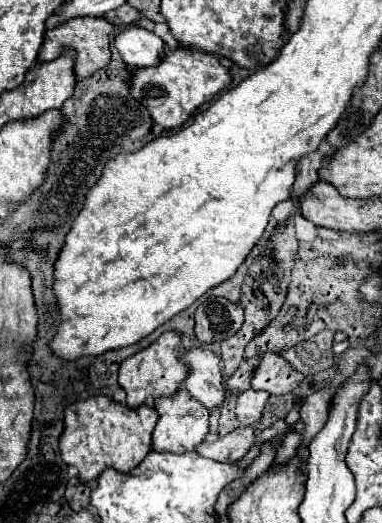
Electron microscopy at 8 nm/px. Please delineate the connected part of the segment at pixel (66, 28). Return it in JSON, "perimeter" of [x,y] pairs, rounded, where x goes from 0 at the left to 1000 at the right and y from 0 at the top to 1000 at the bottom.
{"perimeter":[[[202,33],[186,36],[144,55],[134,55],[128,63],[118,63],[113,90],[102,101],[102,117],[123,117],[123,113],[144,113],[160,105],[165,90],[191,90],[202,98],[202,113],[196,113],[196,143],[202,151],[233,147],[249,136],[280,128],[280,120],[291,120],[291,98],[285,98],[285,67],[301,59],[301,48],[285,44],[270,33]]]}

